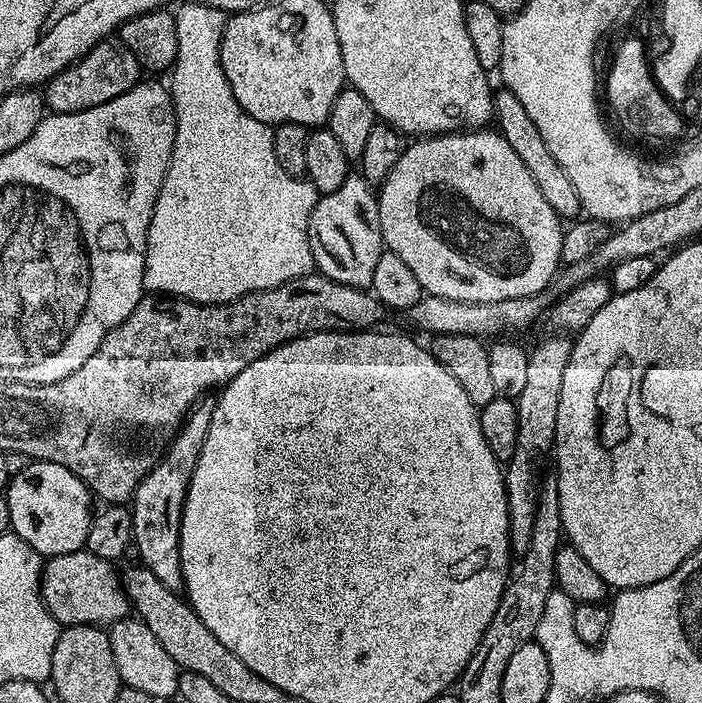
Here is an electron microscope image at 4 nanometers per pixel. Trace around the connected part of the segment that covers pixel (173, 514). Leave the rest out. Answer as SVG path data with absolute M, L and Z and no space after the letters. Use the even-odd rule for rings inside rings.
M207 403L197 404L184 417L180 431L173 436L172 443L168 445L168 451L152 467L150 474L146 474L146 478L142 478L142 482L134 490L130 501L132 542L134 552L140 555L139 563L175 592L180 592L184 587L184 575L180 561L180 519L184 509L184 499L190 486L190 478L194 474L194 466L198 462L198 454L202 454L202 446L206 442L206 434L210 430L213 405Z

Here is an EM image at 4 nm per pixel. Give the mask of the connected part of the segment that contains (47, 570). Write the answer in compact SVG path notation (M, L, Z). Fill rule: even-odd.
M80 549L66 555L49 557L41 569L40 592L51 616L62 626L94 625L109 628L125 619L131 604L119 573L109 561Z

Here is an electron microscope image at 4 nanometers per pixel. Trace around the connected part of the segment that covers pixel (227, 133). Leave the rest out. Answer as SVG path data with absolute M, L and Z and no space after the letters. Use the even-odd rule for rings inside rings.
M203 2L175 9L178 54L170 69L172 108L176 111L174 150L166 178L154 202L148 245L144 251L144 287L149 293L193 300L196 304L228 304L251 292L277 288L313 271L308 237L310 214L318 193L306 178L291 176L274 158L273 129L250 118L234 98L220 61L222 34L229 17Z

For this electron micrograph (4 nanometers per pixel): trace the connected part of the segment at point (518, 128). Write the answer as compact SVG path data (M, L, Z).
M500 90L492 97L492 111L495 123L497 125L500 123L498 125L500 135L506 138L506 142L510 142L510 147L518 153L518 158L522 158L522 163L526 165L526 170L530 170L534 182L538 182L538 190L542 190L542 195L546 198L550 207L562 218L579 217L582 209L578 198L578 190L574 190L574 182L570 182L566 170L562 166L558 166L554 154L550 154L538 126L534 126L530 114L526 114L522 102L518 102L518 98L514 98L512 92Z

